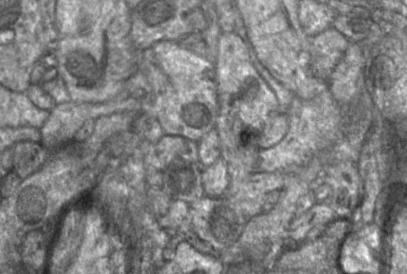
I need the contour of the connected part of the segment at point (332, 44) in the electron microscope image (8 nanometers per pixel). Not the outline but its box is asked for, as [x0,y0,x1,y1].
[311,30,350,82]

